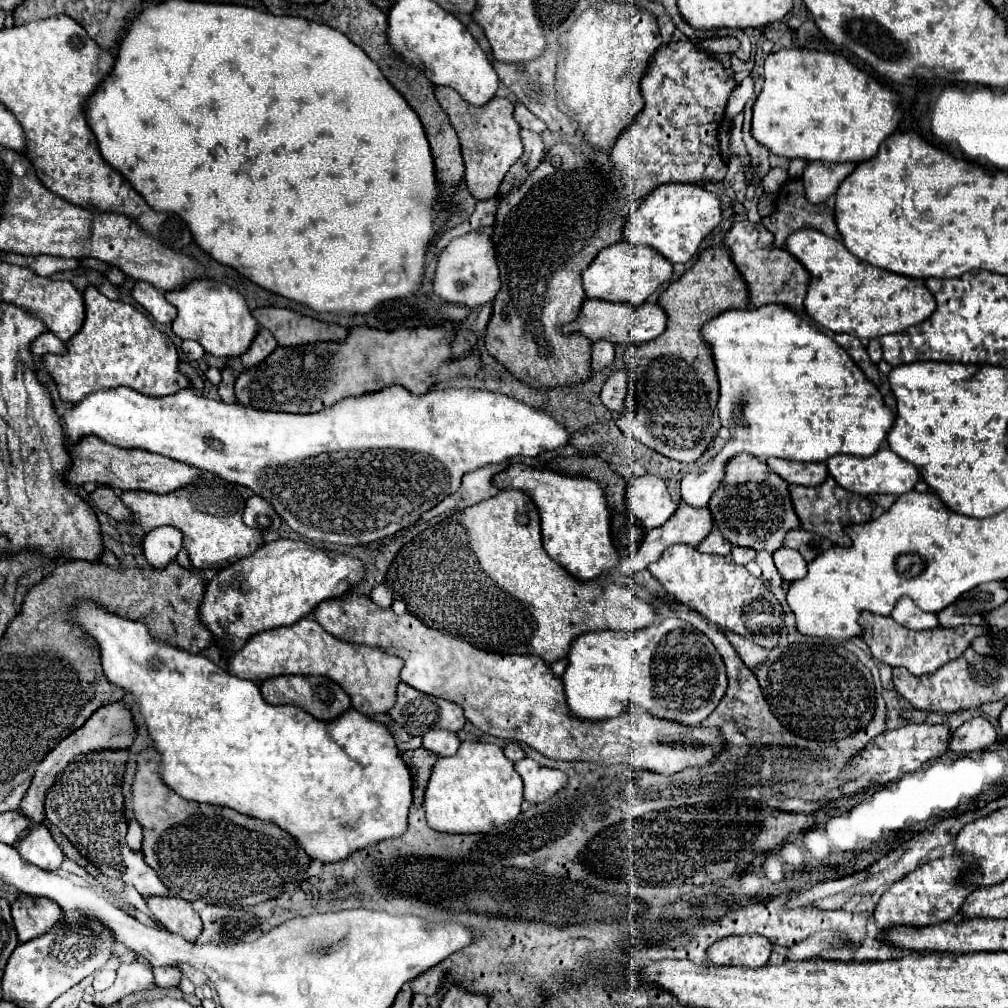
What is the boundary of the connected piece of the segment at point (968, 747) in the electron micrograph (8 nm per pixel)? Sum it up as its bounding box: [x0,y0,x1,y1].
[950,715,998,753]

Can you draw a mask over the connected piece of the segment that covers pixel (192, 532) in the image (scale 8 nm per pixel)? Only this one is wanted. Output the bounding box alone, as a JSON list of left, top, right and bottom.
[120,473,262,569]

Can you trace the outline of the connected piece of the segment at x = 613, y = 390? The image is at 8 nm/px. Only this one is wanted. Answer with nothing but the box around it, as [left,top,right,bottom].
[602,371,628,411]

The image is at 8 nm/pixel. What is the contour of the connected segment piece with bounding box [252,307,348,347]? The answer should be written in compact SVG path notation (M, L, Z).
M260 307L252 311L258 325L268 329L278 345L292 347L316 341L344 341L348 331L334 323L324 323L290 309L280 307Z

